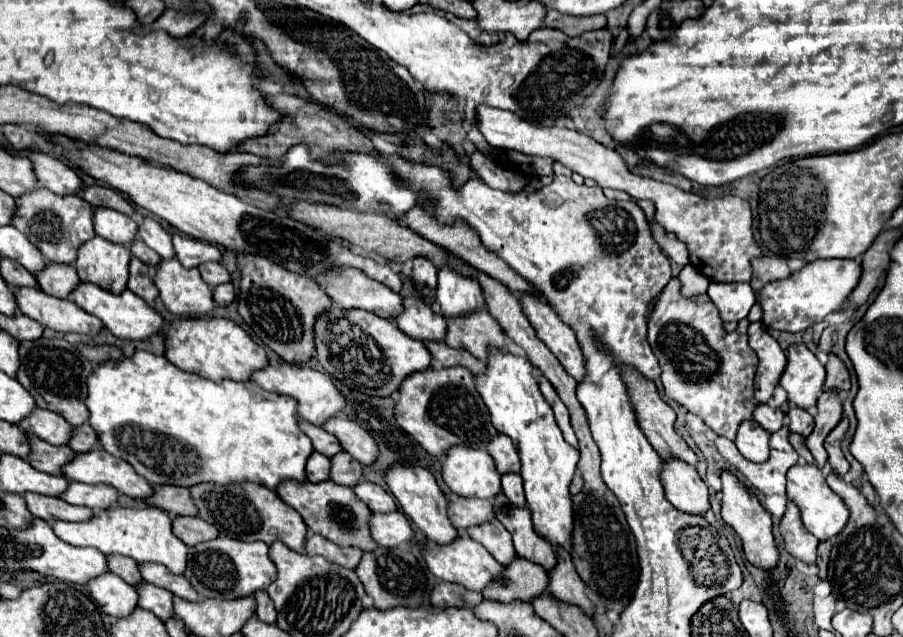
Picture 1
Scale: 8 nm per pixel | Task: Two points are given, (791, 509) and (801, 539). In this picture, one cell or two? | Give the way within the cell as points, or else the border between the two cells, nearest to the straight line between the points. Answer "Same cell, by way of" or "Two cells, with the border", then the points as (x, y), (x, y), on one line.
Same cell, by way of (790, 526)

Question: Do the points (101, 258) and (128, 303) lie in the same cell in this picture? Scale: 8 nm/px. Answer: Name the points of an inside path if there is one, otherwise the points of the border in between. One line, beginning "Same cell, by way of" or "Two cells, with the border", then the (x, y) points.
Two cells, with the border (81, 281), (94, 283), (94, 285), (98, 285), (98, 287), (102, 287), (102, 289), (115, 294), (122, 293), (127, 288)

